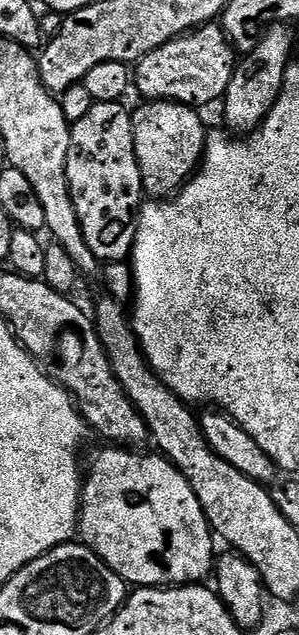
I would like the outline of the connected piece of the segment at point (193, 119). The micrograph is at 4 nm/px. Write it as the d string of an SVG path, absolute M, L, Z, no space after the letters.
M155 99L140 105L141 108L133 111L133 136L141 179L145 182L145 190L150 196L172 197L193 178L201 165L205 153L207 126L201 120L202 112L188 107L185 103Z

